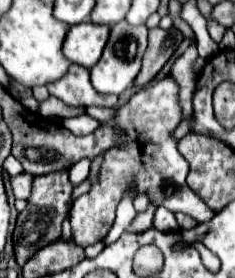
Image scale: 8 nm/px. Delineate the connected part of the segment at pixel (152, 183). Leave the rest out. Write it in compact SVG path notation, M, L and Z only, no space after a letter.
M171 77L155 79L137 91L127 105L117 109L117 119L113 125L121 131L121 143L105 153L97 185L93 183L89 193L77 197L69 213L73 241L77 245L87 247L105 239L115 221L115 207L131 181L137 183L137 193L147 193L149 199L155 199L157 205L163 205L169 211L183 211L195 217L199 223L209 221L215 215L205 205L205 201L185 183L189 163L177 151L177 143L173 139L173 131L181 121L177 93L179 85Z

